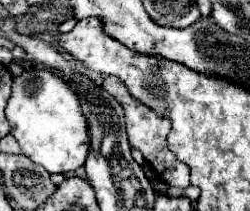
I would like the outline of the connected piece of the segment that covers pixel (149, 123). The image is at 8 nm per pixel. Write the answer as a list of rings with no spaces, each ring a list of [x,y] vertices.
[[[106,77],[104,83],[102,83],[102,87],[106,87],[106,91],[110,91],[118,101],[122,101],[122,105],[124,105],[124,109],[126,109],[126,127],[128,127],[130,145],[144,155],[144,159],[156,169],[156,173],[158,173],[164,181],[168,181],[170,185],[176,185],[176,187],[188,187],[188,185],[190,185],[188,167],[186,167],[184,163],[180,163],[180,161],[170,153],[170,149],[166,147],[166,137],[168,137],[168,133],[170,133],[170,121],[166,121],[166,119],[158,117],[156,113],[152,113],[150,107],[134,101],[132,95],[126,93],[126,87],[124,87],[124,85],[122,85],[122,89],[118,89],[118,83],[122,83],[118,77]]]

